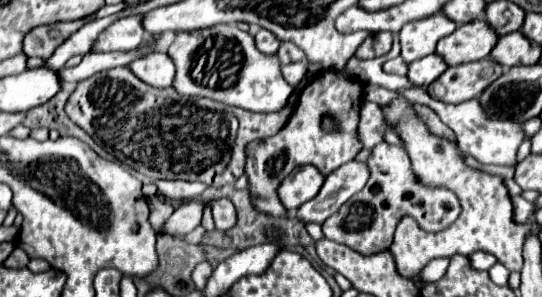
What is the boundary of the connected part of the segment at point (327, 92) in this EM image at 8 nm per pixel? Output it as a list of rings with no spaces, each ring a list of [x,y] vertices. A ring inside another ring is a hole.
[[[320,72],[302,92],[300,92],[300,100],[298,106],[294,110],[294,114],[290,116],[290,120],[286,122],[286,126],[270,138],[264,140],[256,140],[252,144],[248,144],[246,148],[246,156],[248,156],[248,184],[250,184],[250,192],[252,196],[260,196],[260,202],[280,202],[280,198],[276,196],[276,188],[282,184],[282,180],[298,166],[306,166],[312,164],[316,166],[320,172],[332,172],[336,168],[340,168],[344,162],[352,160],[358,152],[360,152],[360,142],[356,140],[356,126],[360,120],[360,104],[362,104],[362,82],[352,78],[348,80],[346,76],[340,76],[338,72]],[[324,116],[332,116],[338,122],[336,130],[324,130],[322,128],[322,120]]]

